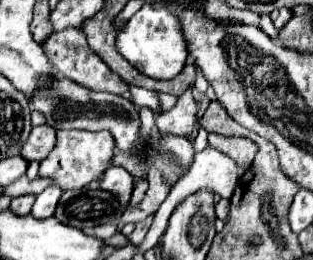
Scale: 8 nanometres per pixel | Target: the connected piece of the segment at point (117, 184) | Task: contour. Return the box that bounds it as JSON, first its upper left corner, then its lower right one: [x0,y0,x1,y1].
[55,167,135,229]

